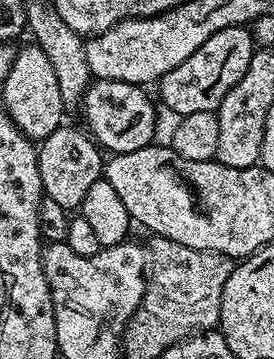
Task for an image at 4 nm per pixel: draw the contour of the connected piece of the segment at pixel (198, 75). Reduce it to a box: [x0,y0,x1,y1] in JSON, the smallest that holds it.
[158,27,256,118]

